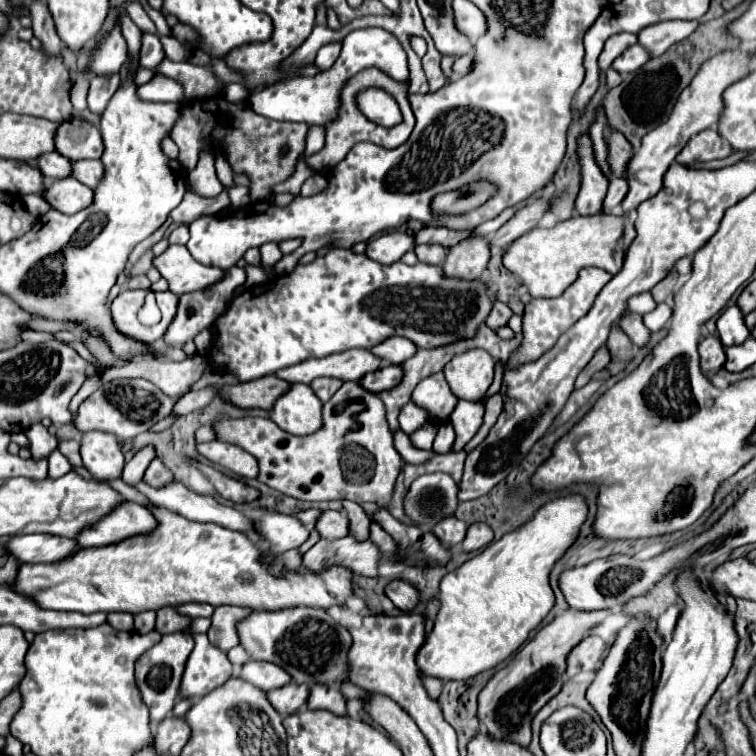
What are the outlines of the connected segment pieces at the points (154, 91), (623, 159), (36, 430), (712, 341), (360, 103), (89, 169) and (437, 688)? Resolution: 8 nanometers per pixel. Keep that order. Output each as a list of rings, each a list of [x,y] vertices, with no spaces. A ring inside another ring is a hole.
[[[155,75],[149,83],[141,85],[137,93],[139,93],[139,99],[145,99],[145,101],[173,101],[179,105],[185,103],[183,87],[177,81],[163,75]]]
[[[613,131],[611,135],[611,141],[609,141],[609,165],[611,165],[611,171],[613,175],[621,175],[625,177],[625,171],[627,171],[627,163],[633,155],[633,147],[631,143],[617,131]]]
[[[41,423],[25,429],[25,437],[29,439],[29,449],[31,449],[33,459],[49,457],[49,453],[57,449],[57,439]]]
[[[707,335],[701,339],[699,355],[701,355],[701,369],[703,371],[721,369],[725,363],[725,349],[715,335]]]
[[[377,87],[363,89],[361,95],[357,97],[357,107],[369,121],[373,121],[381,127],[387,127],[387,129],[395,127],[403,121],[403,115],[401,115],[401,109],[399,109],[395,97]]]
[[[93,159],[93,161],[73,161],[73,177],[77,181],[81,181],[83,185],[87,185],[89,189],[95,189],[97,183],[103,177],[103,163]]]
[[[419,675],[419,677],[421,677],[421,681],[423,681],[423,687],[425,687],[425,691],[429,693],[429,697],[437,701],[437,695],[441,695],[441,687],[443,687],[441,679],[425,679],[425,675]]]

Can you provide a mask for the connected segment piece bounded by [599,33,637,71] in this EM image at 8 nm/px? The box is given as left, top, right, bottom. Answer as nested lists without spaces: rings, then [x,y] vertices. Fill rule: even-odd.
[[[619,33],[619,35],[609,37],[607,43],[605,43],[605,49],[599,57],[601,71],[607,71],[613,63],[613,59],[617,59],[623,51],[629,49],[631,45],[635,45],[635,43],[637,43],[637,35],[633,35],[633,33]]]

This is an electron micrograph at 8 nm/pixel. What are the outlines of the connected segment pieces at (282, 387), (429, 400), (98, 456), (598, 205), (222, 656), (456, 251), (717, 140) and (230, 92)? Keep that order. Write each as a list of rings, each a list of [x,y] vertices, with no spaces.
[[[275,375],[265,379],[253,379],[253,383],[237,383],[231,387],[221,387],[221,399],[241,407],[241,409],[271,409],[273,403],[289,389],[287,381]]]
[[[435,373],[425,381],[421,381],[413,391],[413,401],[419,407],[427,409],[431,419],[437,423],[445,423],[457,405],[457,397],[445,383],[443,373]]]
[[[87,431],[81,439],[81,459],[95,479],[117,479],[123,469],[121,445],[115,435]]]
[[[589,137],[579,139],[579,157],[581,157],[581,169],[583,169],[583,183],[581,191],[575,203],[575,209],[579,215],[597,215],[603,213],[603,199],[607,191],[607,179],[599,171],[595,159],[593,159],[593,147]]]
[[[195,633],[195,649],[189,655],[181,697],[203,697],[233,675],[227,653],[213,647],[205,633]]]
[[[469,237],[451,247],[443,269],[451,277],[479,279],[491,259],[491,247],[487,237]]]
[[[705,129],[699,135],[695,135],[683,151],[677,155],[677,163],[691,165],[695,161],[713,161],[713,159],[725,159],[733,153],[729,143],[725,143],[717,129]]]
[[[231,83],[225,86],[223,94],[226,99],[229,99],[231,103],[237,103],[237,101],[248,99],[248,91],[239,83]]]

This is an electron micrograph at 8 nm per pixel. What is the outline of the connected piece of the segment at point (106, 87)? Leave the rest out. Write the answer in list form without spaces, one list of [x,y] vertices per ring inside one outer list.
[[[93,75],[89,87],[89,111],[101,115],[109,103],[109,99],[119,89],[119,75]]]

